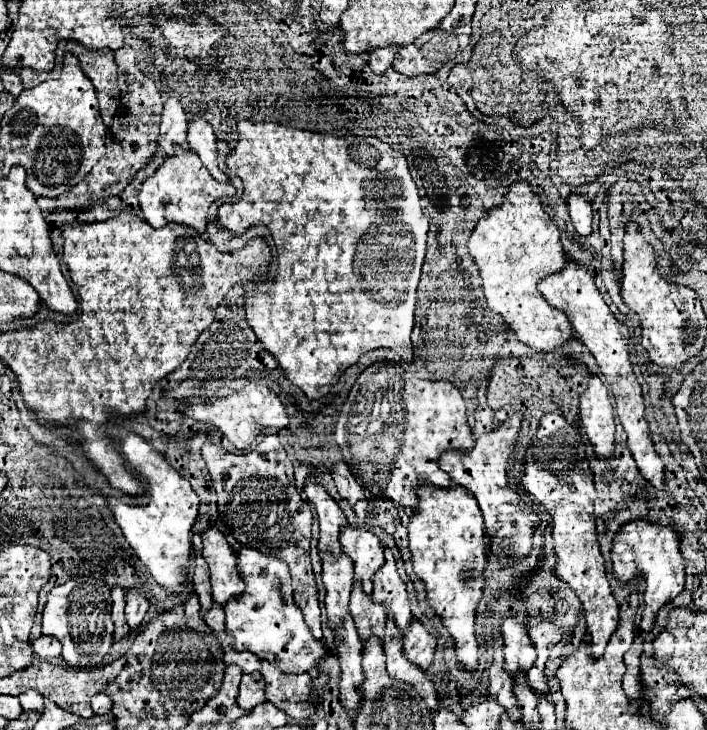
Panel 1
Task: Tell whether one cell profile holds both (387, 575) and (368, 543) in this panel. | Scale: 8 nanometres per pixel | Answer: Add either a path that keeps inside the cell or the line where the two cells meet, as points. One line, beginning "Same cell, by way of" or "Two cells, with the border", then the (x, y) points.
Two cells, with the border (372, 594), (375, 573), (385, 564), (384, 548)

